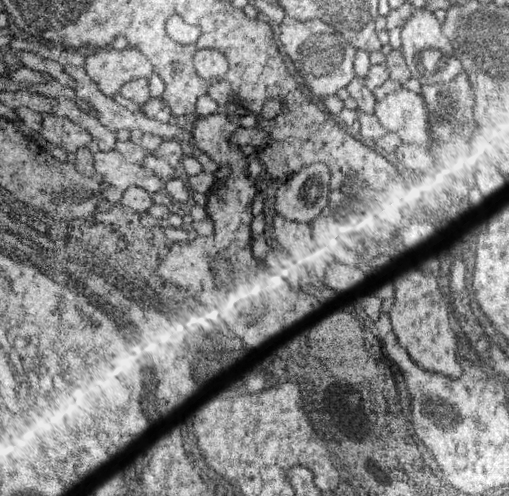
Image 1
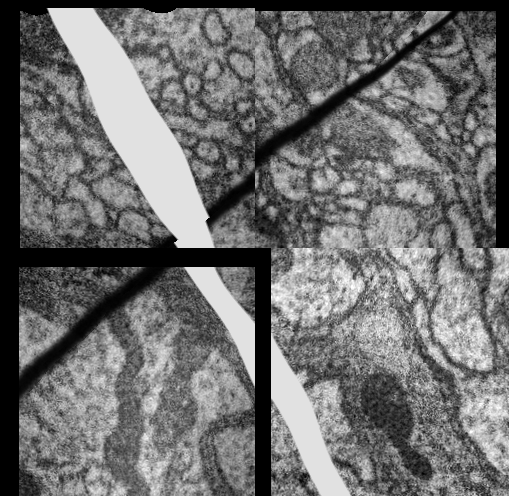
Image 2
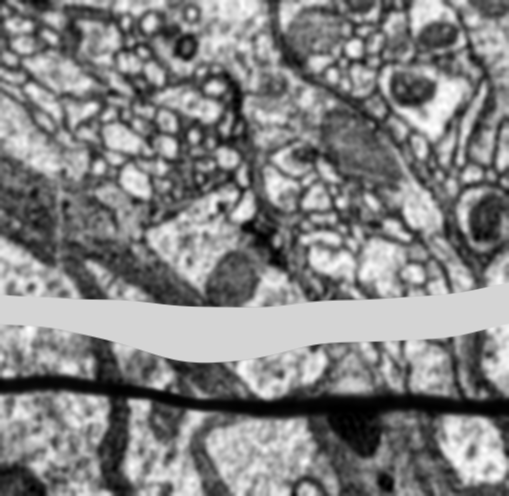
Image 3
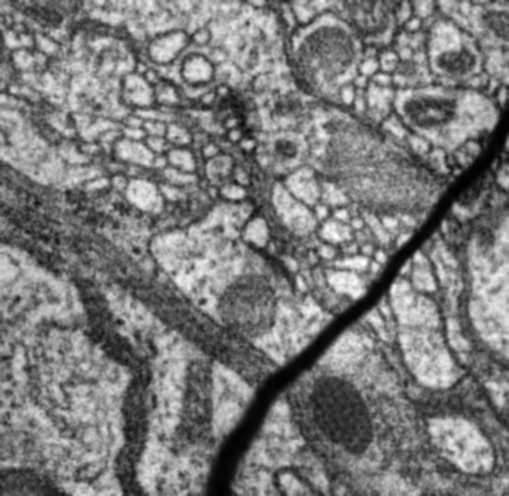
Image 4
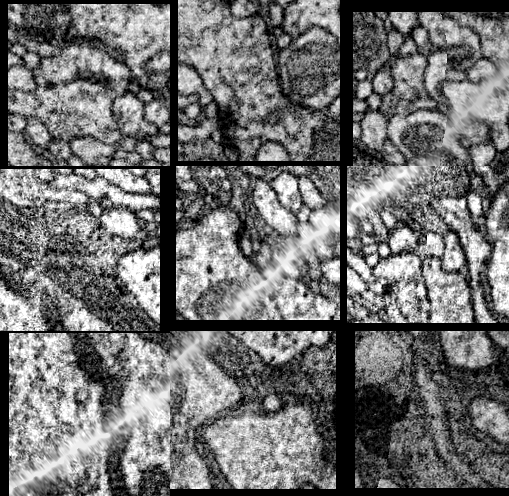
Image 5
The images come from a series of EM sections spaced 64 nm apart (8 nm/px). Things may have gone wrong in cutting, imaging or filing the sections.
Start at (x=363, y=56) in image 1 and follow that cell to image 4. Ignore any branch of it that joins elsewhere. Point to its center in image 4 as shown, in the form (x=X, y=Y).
(x=369, y=68)

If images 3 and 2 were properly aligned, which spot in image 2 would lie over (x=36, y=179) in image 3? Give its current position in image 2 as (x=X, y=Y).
(x=29, y=233)

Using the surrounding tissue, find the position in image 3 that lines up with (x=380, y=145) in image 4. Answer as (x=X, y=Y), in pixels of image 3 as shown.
(x=366, y=126)

